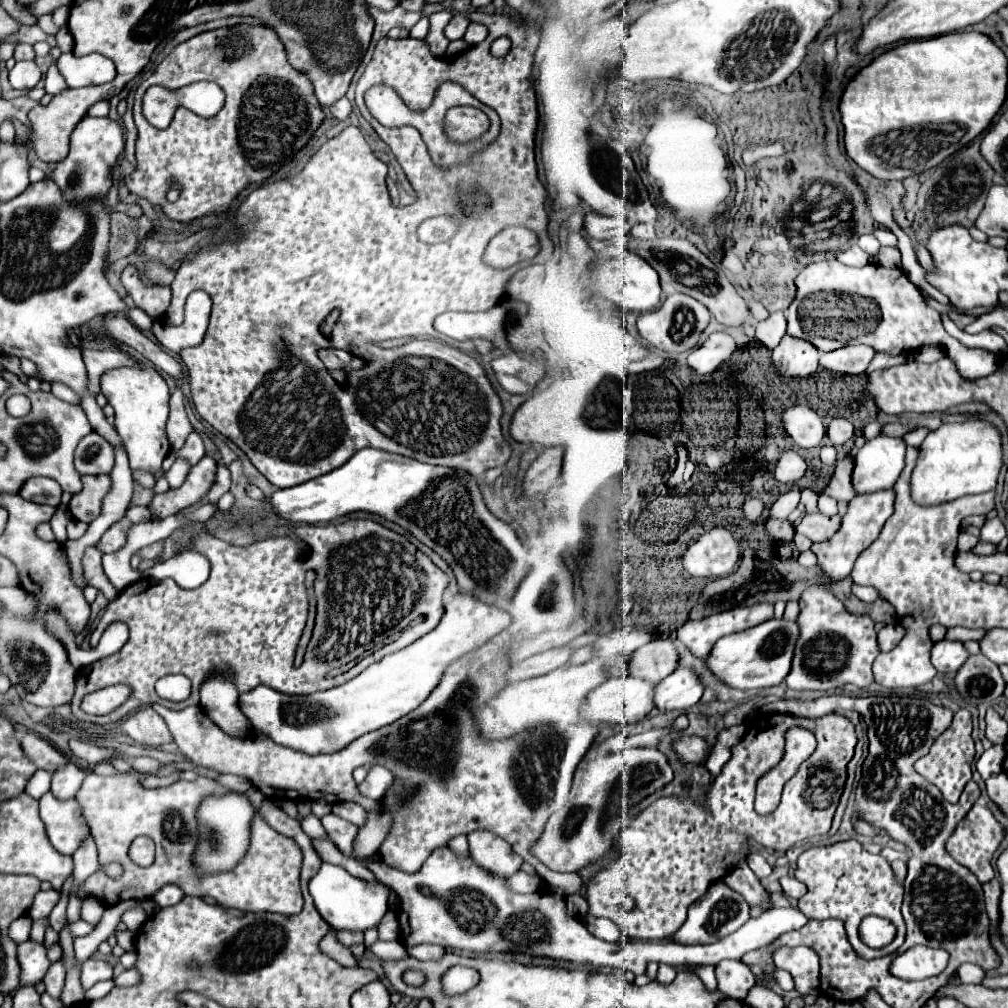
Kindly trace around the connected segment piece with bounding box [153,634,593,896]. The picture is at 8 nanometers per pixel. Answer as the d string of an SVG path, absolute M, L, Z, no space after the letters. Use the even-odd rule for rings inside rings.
M501 634L449 664L437 688L419 708L409 712L409 716L357 738L335 754L309 756L273 742L259 744L257 734L247 736L249 720L239 712L239 692L223 674L205 680L201 686L201 708L187 706L183 710L169 710L161 704L153 704L153 708L163 716L179 750L193 764L243 776L271 800L315 800L322 796L330 803L357 802L363 808L375 808L377 802L361 796L351 776L353 766L363 766L363 762L381 764L395 774L395 784L385 794L387 802L397 804L401 788L413 788L417 784L417 792L413 792L401 808L393 808L397 810L393 812L393 830L379 848L381 860L388 866L417 872L427 856L435 848L445 846L451 836L485 828L507 840L549 886L561 888L571 896L583 888L581 876L549 870L531 856L529 848L543 832L547 818L565 806L573 772L583 758L583 750L587 752L593 740L593 730L589 734L565 738L567 734L553 728L539 728L509 740L481 740L471 710L477 710L505 686L503 678L497 676L499 662L505 660L505 656L499 654L509 650L507 638L511 636L513 634ZM567 740L573 744L569 750Z

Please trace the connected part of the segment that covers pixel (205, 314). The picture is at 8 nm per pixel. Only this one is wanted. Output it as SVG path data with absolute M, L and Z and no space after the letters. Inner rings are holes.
M197 290L192 292L185 304L185 319L180 326L165 326L155 322L153 334L163 348L177 354L185 346L197 346L203 340L212 308L211 297Z

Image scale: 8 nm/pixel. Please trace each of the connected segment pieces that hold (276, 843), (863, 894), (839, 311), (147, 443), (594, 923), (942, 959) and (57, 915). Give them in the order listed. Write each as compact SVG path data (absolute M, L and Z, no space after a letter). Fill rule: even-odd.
M93 772L87 774L75 800L81 804L89 828L93 828L95 844L99 850L99 864L107 866L111 862L119 862L123 866L123 874L111 878L103 870L97 870L85 880L81 890L109 908L129 898L153 898L155 892L159 892L163 886L175 884L189 896L213 896L219 904L227 908L239 908L243 912L267 910L279 914L299 914L303 908L300 888L302 852L291 838L269 828L259 814L253 818L253 840L247 852L249 856L245 856L245 860L241 860L233 872L197 876L197 870L193 870L191 856L195 850L197 804L205 794L223 792L227 792L227 788L205 776L199 776L195 782L181 780L167 788L149 790L143 788L135 772L117 772L113 776L97 776ZM137 836L151 836L157 846L155 862L149 868L136 866L127 856L129 844Z
M843 840L829 846L813 846L799 854L795 878L807 884L807 894L799 898L799 910L807 918L839 918L847 924L847 936L851 946L861 958L881 958L897 952L897 948L905 942L905 920L901 916L901 900L903 900L903 886L897 884L889 862L883 856L869 854L863 850L857 840ZM869 916L883 916L897 926L895 940L881 948L873 950L865 946L857 934L859 922Z
M829 258L805 266L797 276L795 284L797 284L797 298L785 310L787 334L797 336L797 326L799 326L801 338L809 340L821 352L835 350L837 340L841 344L867 344L875 350L883 350L891 354L901 354L907 350L917 350L927 344L937 344L945 348L947 356L957 364L959 374L965 378L989 376L999 368L1001 356L989 350L967 348L957 338L945 332L939 312L927 304L921 290L907 278L903 270L883 268L877 264L851 268L835 258ZM837 292L843 292L839 296L841 298L839 304L837 304ZM809 310L813 310L813 316L809 316ZM817 310L825 310L825 312L823 318L815 320Z
M137 360L135 368L115 368L101 374L101 392L115 410L115 430L129 454L131 470L157 474L163 458L171 452L165 424L169 416L169 386L165 378L147 362Z
M585 916L585 926L593 932L593 936L605 940L605 942L621 942L623 936L621 936L621 930L609 922L607 918L595 918L595 916Z
M913 946L905 954L897 956L891 964L891 974L903 976L905 980L923 980L939 974L947 966L949 954L941 948Z
M63 895L63 897L60 897L59 902L49 915L49 923L51 926L53 926L53 930L57 930L57 932L60 932L67 922L66 919L67 904L68 896Z

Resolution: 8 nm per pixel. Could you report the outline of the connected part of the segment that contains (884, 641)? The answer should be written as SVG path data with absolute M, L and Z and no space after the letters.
M899 622L887 624L879 632L879 648L881 648L881 652L889 652L897 642L901 642L903 636L905 636L905 628Z

